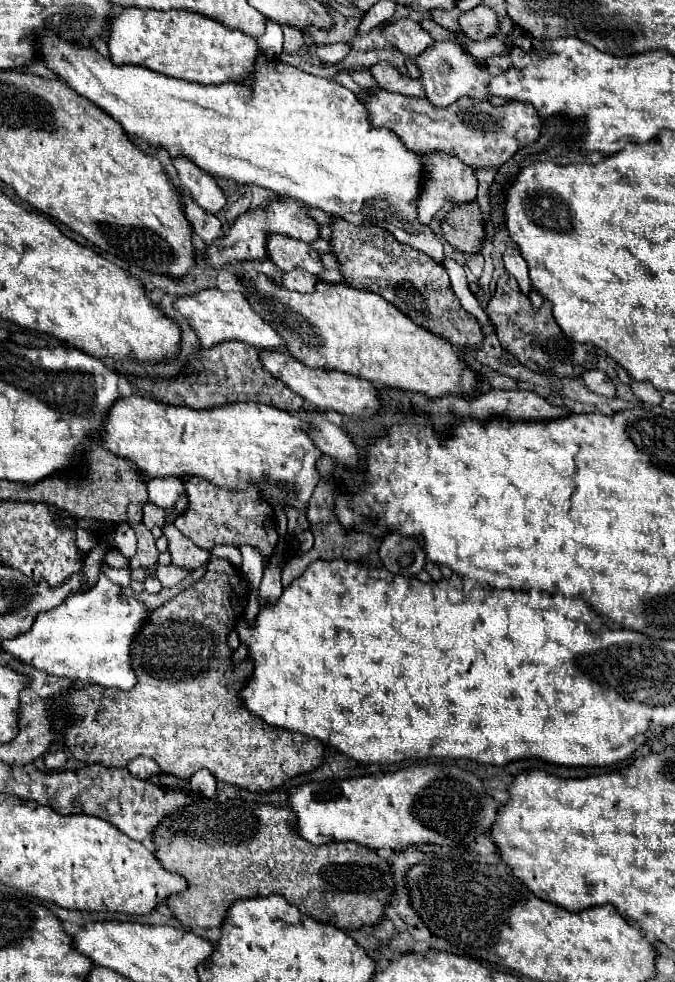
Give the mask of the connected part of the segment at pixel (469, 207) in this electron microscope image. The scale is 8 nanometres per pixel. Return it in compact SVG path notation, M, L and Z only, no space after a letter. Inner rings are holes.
M475 200L467 204L455 204L447 218L441 220L441 230L443 238L457 250L467 254L479 252L483 238L483 214L479 204Z

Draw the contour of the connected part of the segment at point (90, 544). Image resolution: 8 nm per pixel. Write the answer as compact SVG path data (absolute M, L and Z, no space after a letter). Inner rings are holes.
M77 528L75 532L76 544L81 551L89 552L89 550L96 546L97 539L91 531L82 528Z

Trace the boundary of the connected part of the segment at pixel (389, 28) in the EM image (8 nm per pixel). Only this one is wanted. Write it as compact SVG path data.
M407 18L397 22L387 22L381 34L407 58L415 58L417 54L421 54L427 46L435 42L417 22Z

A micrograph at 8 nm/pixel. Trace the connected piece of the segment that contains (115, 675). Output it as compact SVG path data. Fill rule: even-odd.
M101 572L93 590L70 594L57 608L39 612L31 630L11 640L3 640L1 650L13 660L57 678L87 680L103 688L127 690L135 686L135 672L129 664L129 646L147 614L149 610L141 602L119 596L119 586Z

